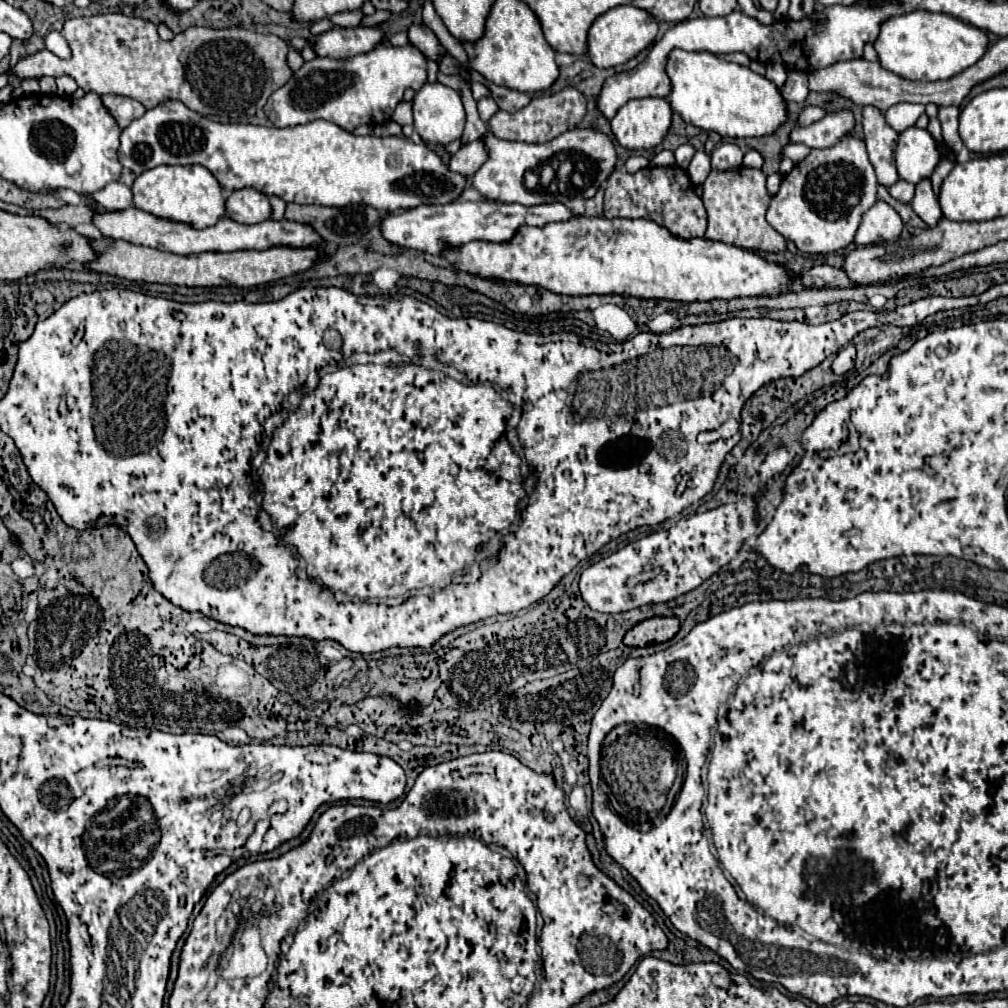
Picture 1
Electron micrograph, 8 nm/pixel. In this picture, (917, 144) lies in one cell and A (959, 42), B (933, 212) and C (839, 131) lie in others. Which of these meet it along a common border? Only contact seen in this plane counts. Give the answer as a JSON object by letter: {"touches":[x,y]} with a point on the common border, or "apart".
{"A":"apart","B":{"touches":[922,180]},"C":"apart"}

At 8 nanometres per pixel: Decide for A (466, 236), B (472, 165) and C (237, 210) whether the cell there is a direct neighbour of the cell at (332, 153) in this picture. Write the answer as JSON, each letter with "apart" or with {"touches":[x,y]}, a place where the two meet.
{"A":{"touches":[422,204]},"B":{"touches":[455,172]},"C":{"touches":[251,188]}}

